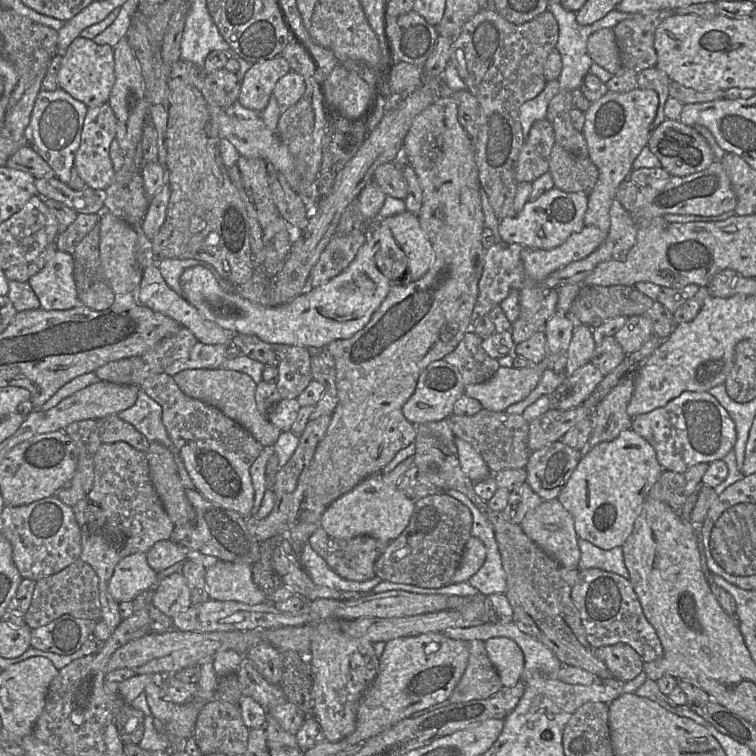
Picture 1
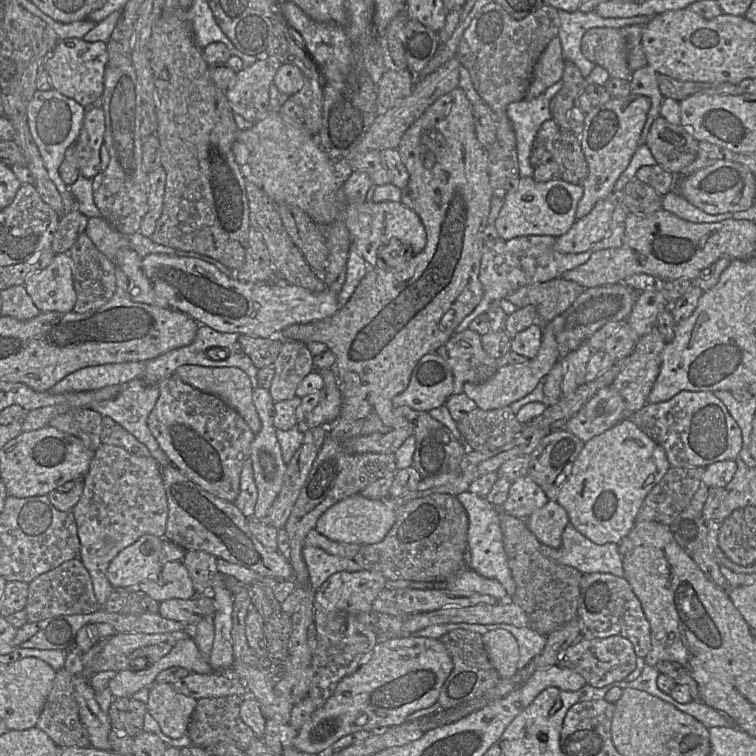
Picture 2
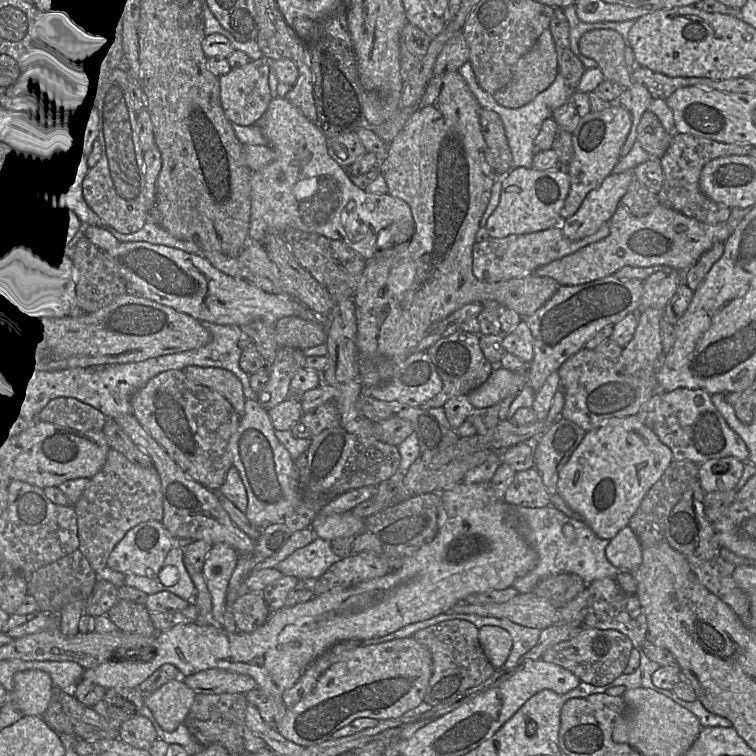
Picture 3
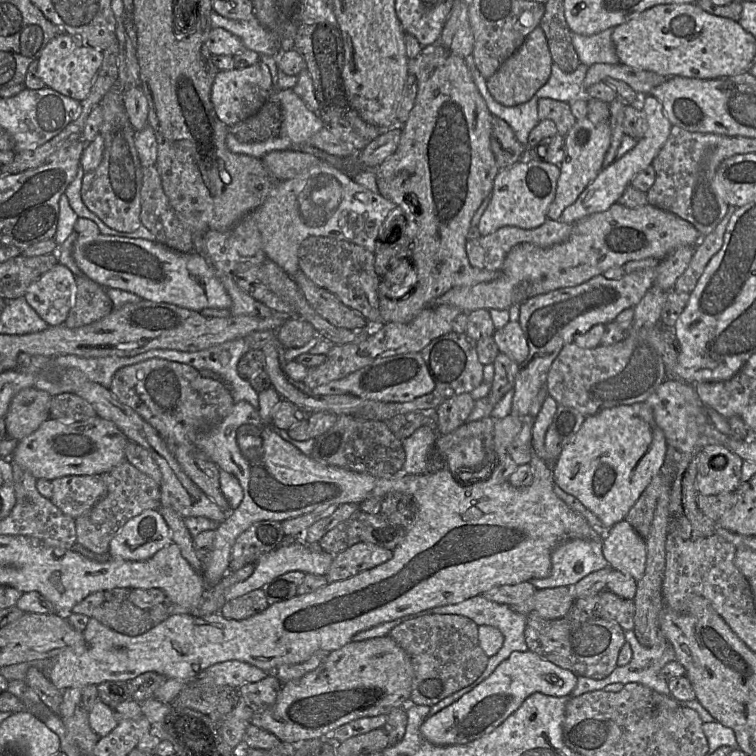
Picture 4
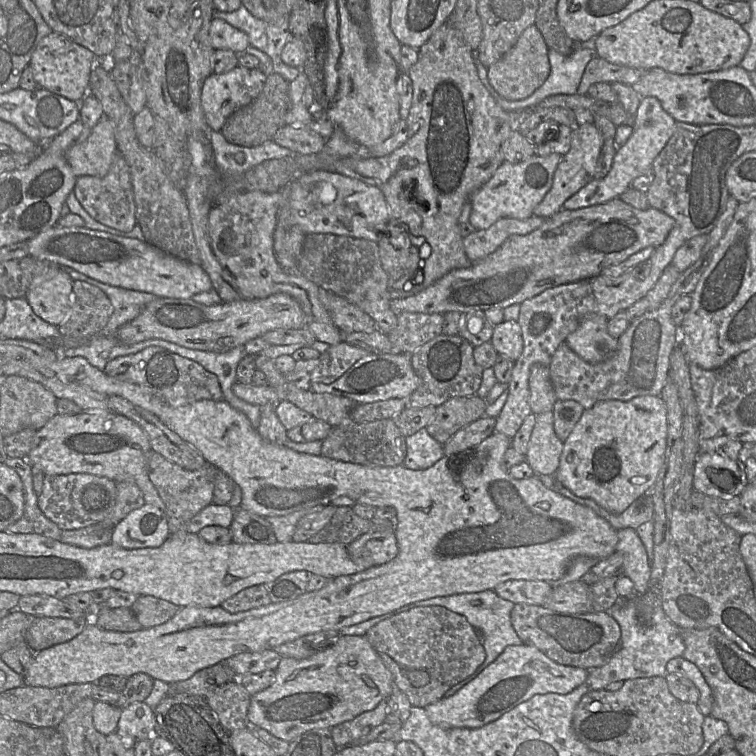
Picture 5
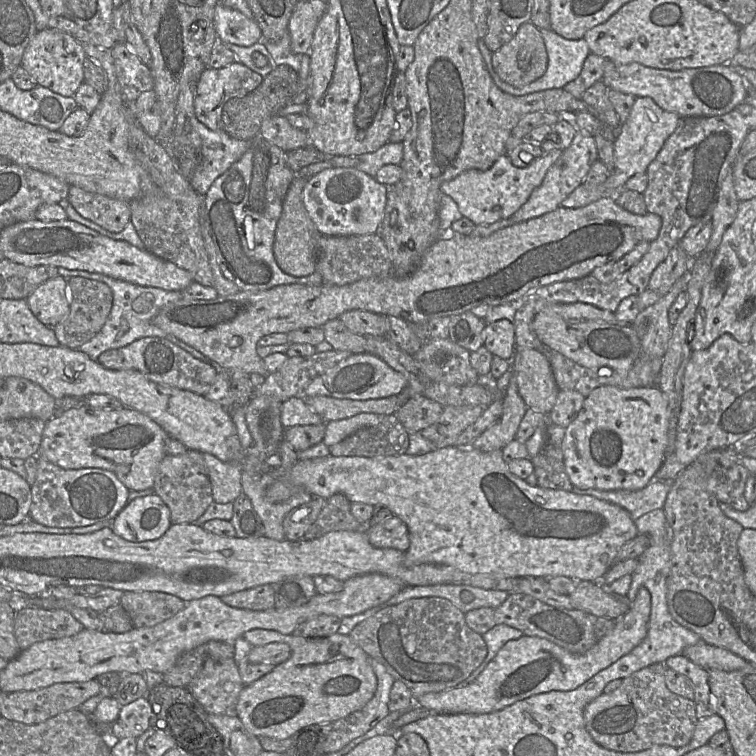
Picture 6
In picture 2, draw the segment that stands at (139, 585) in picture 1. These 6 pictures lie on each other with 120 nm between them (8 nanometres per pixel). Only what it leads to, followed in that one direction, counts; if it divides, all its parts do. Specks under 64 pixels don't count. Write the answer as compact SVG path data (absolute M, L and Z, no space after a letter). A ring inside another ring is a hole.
M145 534L121 550L107 569L110 584L113 587L136 588L146 579L156 579L163 567L160 552L164 539Z

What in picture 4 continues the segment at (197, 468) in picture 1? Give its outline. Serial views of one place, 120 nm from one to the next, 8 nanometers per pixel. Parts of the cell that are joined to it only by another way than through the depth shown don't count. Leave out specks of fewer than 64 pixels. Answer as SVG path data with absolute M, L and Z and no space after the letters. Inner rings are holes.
M160 358L120 368L114 374L109 390L120 403L134 410L158 432L172 454L174 450L180 450L190 451L186 453L194 455L199 450L196 445L197 435L227 417L235 404L229 388L220 379L203 377L190 365Z

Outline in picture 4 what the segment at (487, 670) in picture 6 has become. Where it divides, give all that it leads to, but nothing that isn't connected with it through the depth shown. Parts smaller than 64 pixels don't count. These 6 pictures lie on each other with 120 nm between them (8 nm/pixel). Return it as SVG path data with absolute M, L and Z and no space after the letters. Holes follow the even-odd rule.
M625 520L602 533L602 539L609 566L639 581L646 569L646 541ZM513 651L490 676L477 684L458 700L427 717L420 733L435 745L457 745L476 740L496 728L531 694L540 692L561 697L569 694L577 684L577 675L543 659L535 652Z

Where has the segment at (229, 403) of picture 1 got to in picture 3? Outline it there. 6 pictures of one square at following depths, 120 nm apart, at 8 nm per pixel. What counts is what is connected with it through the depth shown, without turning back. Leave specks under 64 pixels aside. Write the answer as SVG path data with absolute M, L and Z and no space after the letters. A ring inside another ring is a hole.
M193 365L184 368L183 372L191 381L221 393L240 416L244 414L246 397L241 381L233 372L223 368Z

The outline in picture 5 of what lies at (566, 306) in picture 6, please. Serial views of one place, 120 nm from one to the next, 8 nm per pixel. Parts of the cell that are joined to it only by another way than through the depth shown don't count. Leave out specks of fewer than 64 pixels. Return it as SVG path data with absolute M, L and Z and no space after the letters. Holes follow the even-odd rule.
M601 315L585 316L577 329L565 339L565 344L589 363L599 363L611 357L618 348L618 339L608 333L607 319Z

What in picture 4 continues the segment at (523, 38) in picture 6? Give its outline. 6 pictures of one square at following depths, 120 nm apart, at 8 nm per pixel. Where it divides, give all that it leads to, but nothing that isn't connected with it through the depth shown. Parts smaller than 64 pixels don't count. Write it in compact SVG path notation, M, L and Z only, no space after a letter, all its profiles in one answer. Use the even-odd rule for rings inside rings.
M536 27L521 47L487 79L487 87L493 98L506 107L529 101L546 84L551 74L552 58L543 29Z

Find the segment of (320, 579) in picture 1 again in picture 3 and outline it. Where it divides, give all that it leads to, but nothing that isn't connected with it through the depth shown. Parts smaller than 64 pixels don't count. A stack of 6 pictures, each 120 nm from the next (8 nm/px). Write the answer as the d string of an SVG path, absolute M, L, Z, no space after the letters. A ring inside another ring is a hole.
M316 537L310 544L278 563L276 568L283 576L294 576L299 580L318 579L331 565L341 559L333 552L331 541Z

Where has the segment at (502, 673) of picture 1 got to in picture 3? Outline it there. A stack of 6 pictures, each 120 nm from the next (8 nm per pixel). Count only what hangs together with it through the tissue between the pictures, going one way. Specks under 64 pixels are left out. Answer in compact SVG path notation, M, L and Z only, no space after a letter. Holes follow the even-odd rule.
M485 625L479 628L478 638L490 663L496 669L502 668L512 649L510 633L499 626Z

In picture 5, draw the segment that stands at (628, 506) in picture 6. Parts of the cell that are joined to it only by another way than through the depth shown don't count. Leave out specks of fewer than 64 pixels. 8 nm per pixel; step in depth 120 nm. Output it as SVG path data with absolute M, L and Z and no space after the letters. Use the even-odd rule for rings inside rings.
M555 479L555 486L552 487L552 490L559 492L563 496L573 500L578 504L582 504L584 506L591 508L597 515L607 520L610 523L610 525L617 531L622 528L632 528L635 530L644 522L647 522L653 519L654 510L653 510L653 502L650 497L650 490L649 490L649 493L644 494L643 497L634 501L625 511L623 511L620 514L614 514L605 510L590 498L582 498L579 496L576 496L571 490L569 490L568 488L565 488L561 483L558 482L556 484L556 479Z

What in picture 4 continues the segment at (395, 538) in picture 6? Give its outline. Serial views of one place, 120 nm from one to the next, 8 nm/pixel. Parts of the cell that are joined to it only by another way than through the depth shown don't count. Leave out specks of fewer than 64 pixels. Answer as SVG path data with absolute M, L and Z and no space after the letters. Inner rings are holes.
M359 542L334 556L325 576L328 583L346 580L387 562L392 556L392 550L369 542Z

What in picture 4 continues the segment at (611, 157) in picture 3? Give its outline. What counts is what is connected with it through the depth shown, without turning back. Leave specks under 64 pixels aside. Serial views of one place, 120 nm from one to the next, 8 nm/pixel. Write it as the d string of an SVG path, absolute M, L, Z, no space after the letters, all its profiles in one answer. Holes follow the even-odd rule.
M588 118L577 120L565 136L566 152L560 164L560 176L556 195L547 210L547 218L560 220L563 211L576 202L584 189L593 182L603 169L603 161L611 143L609 122L594 124Z

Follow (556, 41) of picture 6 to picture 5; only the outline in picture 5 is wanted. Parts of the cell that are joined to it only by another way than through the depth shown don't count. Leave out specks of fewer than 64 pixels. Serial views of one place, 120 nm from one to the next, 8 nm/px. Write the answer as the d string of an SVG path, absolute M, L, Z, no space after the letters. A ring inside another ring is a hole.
M578 45L569 56L549 48L550 74L548 78L531 96L517 101L507 100L495 91L488 79L488 68L479 60L478 49L472 51L472 57L483 85L495 101L505 111L514 112L535 109L545 98L552 95L576 94L585 68L594 54L590 49Z

